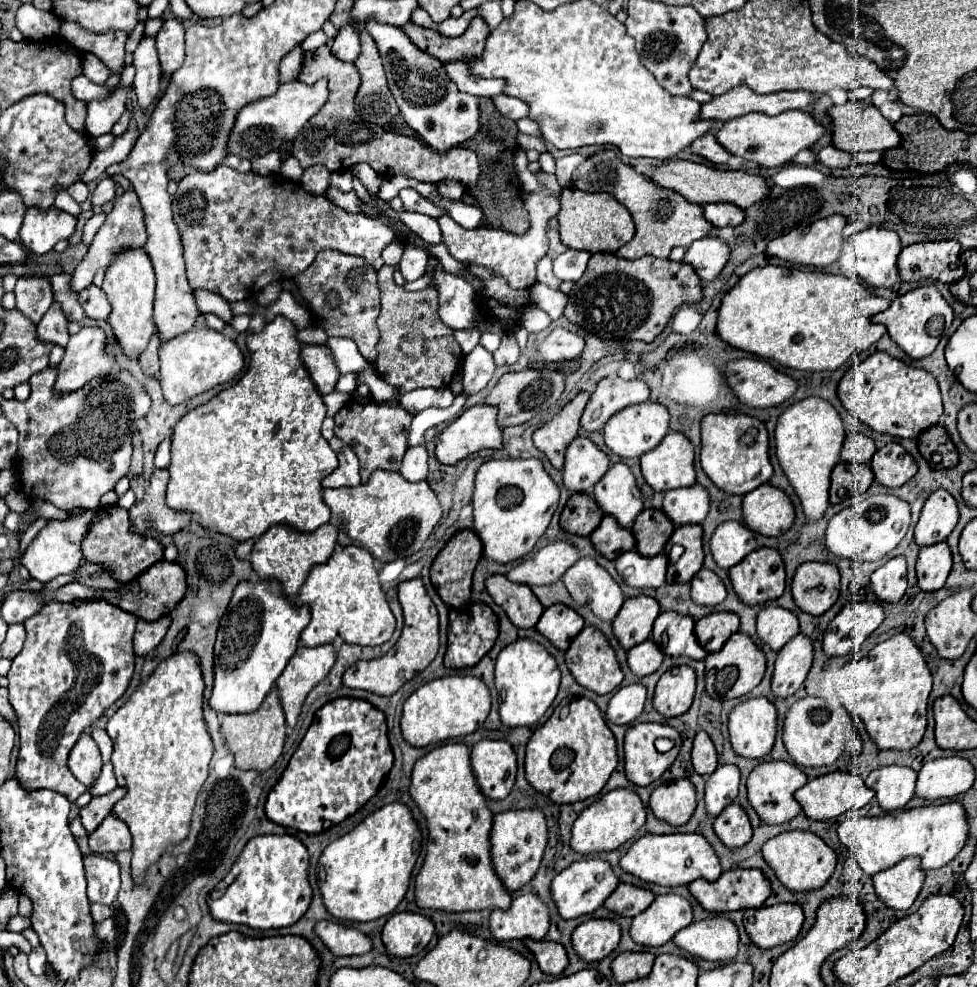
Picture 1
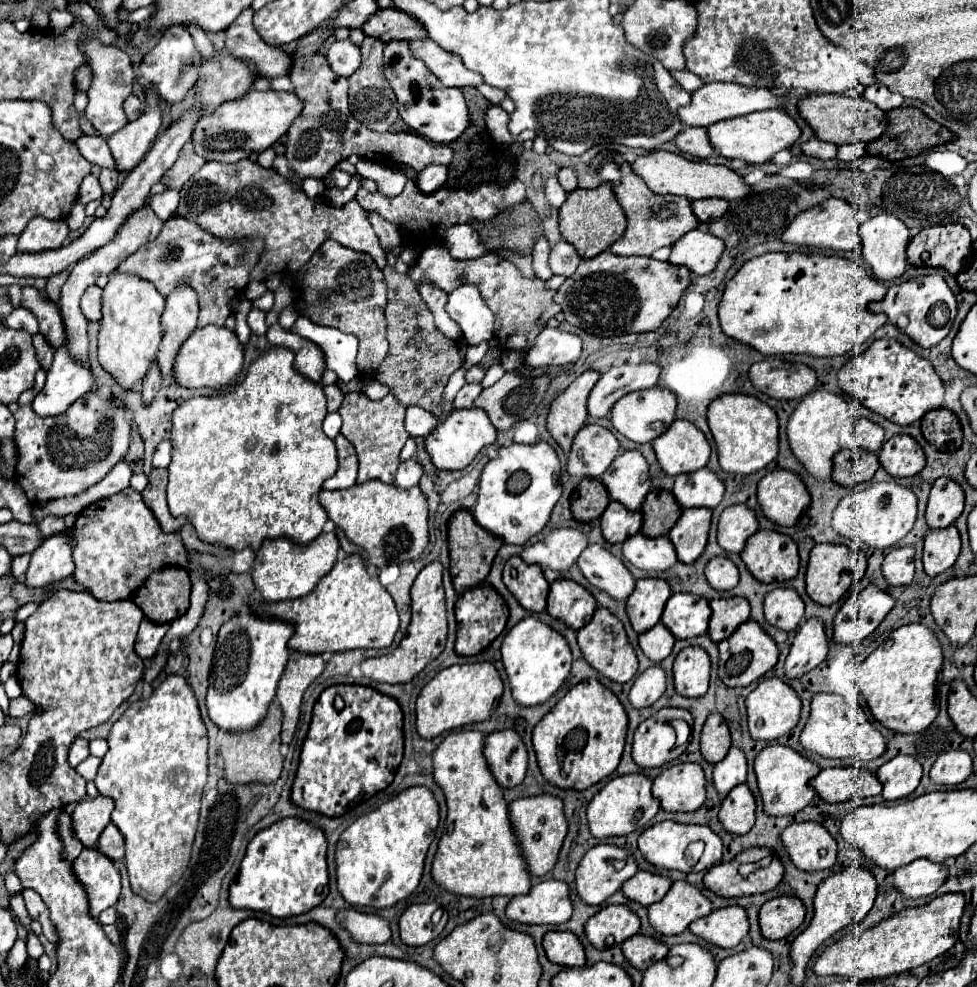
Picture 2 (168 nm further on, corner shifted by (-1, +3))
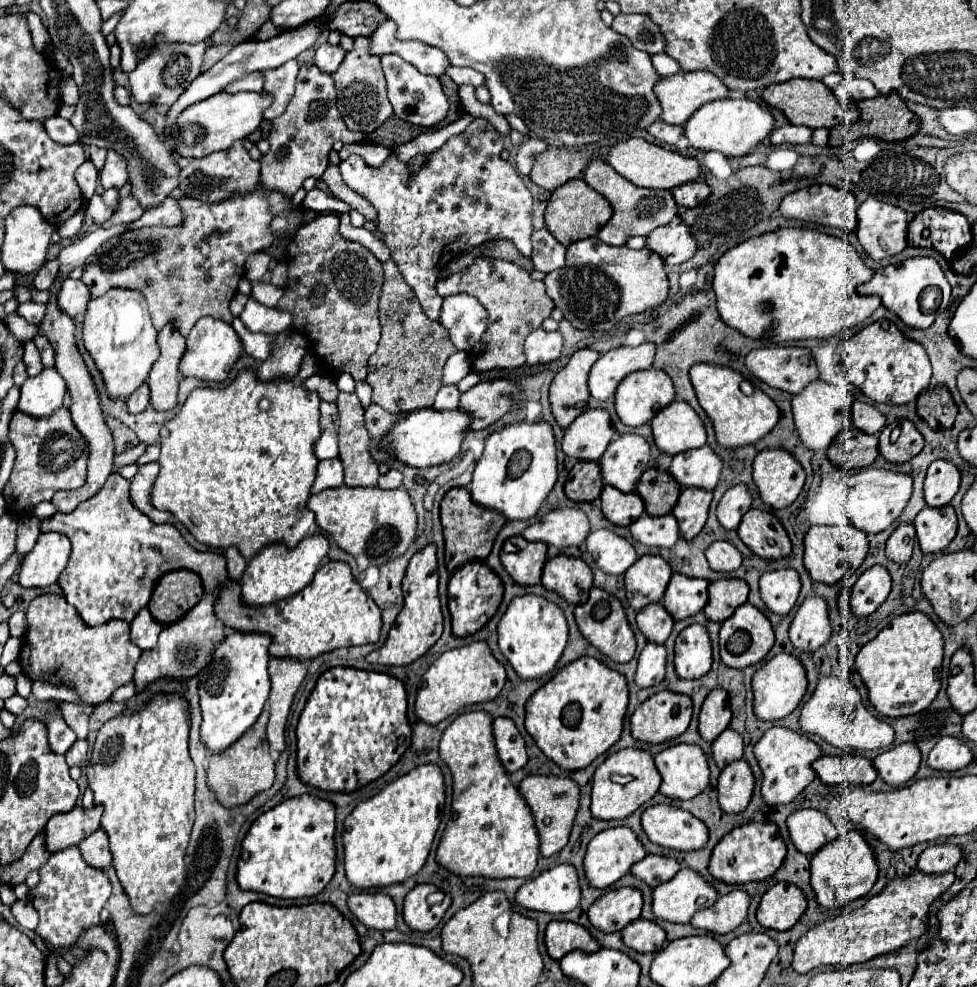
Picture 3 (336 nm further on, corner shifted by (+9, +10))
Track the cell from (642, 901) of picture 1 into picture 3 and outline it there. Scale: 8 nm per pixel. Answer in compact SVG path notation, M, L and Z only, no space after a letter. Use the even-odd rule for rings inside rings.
M647 854L641 862L637 862L631 868L631 872L655 888L661 882L667 882L669 878L673 878L679 872L679 868L681 868L681 864L675 858L667 858L667 856L659 856L659 854Z

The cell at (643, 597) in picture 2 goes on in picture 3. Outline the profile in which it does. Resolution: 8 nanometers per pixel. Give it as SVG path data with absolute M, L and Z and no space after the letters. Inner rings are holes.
M655 554L641 556L627 572L625 572L625 588L627 600L635 610L657 602L663 598L663 592L671 578L671 566L665 558Z

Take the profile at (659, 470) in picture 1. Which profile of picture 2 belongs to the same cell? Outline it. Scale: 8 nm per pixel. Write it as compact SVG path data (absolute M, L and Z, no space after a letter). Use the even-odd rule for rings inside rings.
M675 419L675 423L653 441L653 451L659 467L671 477L705 467L711 453L705 435L695 429L693 423L681 419Z

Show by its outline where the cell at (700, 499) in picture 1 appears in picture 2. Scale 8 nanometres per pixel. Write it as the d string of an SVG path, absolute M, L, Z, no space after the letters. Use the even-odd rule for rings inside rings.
M703 467L691 475L677 475L671 493L675 495L681 509L693 507L713 509L723 499L725 487L713 471Z

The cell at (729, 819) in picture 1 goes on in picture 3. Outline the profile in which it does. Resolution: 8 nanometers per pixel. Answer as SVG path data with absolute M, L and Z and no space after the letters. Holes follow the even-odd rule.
M745 758L725 766L719 776L719 804L725 812L743 812L751 800L755 776Z

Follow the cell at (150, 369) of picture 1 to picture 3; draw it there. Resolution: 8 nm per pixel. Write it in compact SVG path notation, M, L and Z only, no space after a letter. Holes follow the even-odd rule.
M143 384L137 392L133 392L133 396L129 396L127 400L127 410L131 414L139 414L149 406L149 386Z

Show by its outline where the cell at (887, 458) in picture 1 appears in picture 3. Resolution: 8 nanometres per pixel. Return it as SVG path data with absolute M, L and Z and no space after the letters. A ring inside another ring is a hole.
M897 418L879 432L879 452L893 464L909 462L923 450L923 444L921 432L907 418Z

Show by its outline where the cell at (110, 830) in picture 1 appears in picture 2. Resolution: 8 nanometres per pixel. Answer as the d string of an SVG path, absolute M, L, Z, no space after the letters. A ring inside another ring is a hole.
M109 823L103 829L103 833L101 833L99 841L97 841L97 847L109 859L123 859L123 855L125 855L125 839L123 839L121 831L113 823Z

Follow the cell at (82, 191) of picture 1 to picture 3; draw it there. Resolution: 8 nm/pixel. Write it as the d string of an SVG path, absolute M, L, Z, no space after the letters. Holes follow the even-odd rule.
M85 160L85 162L77 168L75 178L77 178L77 182L79 182L79 188L81 188L83 196L85 196L85 200L89 200L89 198L95 194L95 184L97 184L97 178L99 178L99 172L97 172L97 168L93 166L93 162L91 162L91 160Z

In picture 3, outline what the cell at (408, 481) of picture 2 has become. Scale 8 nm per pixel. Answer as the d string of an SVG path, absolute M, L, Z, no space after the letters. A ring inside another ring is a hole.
M389 470L387 474L383 474L381 478L379 478L379 488L383 488L383 490L393 490L393 488L399 488L401 486L401 472L397 472L397 470Z

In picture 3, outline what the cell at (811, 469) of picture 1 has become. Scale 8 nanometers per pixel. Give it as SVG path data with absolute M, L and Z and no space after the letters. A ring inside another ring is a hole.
M815 380L803 392L795 394L793 396L793 418L795 418L797 432L801 436L801 442L809 446L813 452L825 450L831 444L831 440L851 422L851 404L853 404L853 396L851 396L849 382L827 384L823 380Z

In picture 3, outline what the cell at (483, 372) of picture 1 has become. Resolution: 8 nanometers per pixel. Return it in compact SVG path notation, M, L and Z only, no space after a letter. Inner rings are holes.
M443 386L439 390L439 394L435 396L435 410L457 410L459 406L459 396L461 392L457 390L457 386Z

